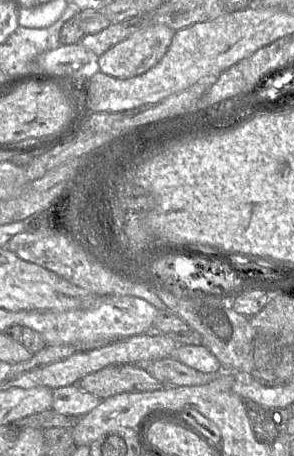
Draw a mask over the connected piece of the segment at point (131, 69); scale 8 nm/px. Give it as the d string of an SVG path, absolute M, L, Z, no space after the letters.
M165 25L141 29L98 56L99 71L119 79L145 73L163 58L174 33Z

